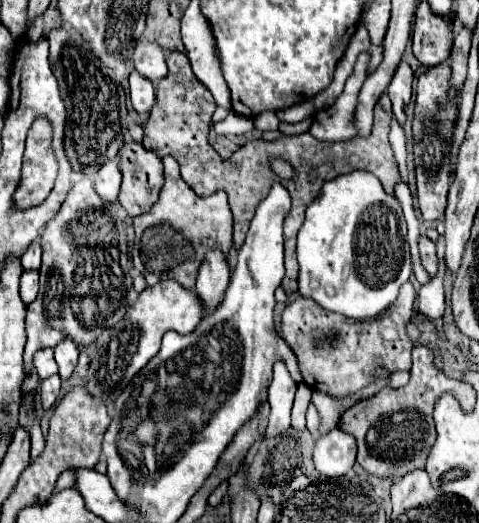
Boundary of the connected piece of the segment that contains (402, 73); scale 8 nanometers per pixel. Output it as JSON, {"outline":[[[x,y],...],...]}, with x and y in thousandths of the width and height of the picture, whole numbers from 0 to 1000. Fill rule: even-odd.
{"outline":[[[839,117],[827,132],[814,163],[810,163],[810,182],[814,182],[814,193],[818,193],[818,216],[839,243],[843,243],[843,231],[848,231],[843,208],[856,197],[856,185],[860,185],[860,155],[864,155],[860,132],[856,132],[852,120]]]}

